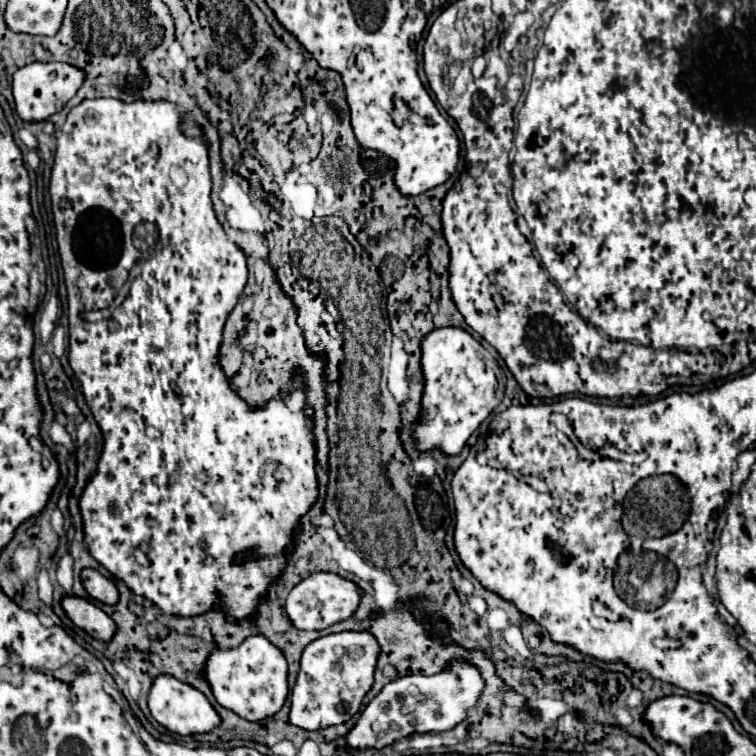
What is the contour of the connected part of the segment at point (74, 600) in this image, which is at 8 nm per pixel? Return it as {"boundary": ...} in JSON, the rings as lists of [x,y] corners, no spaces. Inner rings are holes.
{"boundary":[[[66,595],[66,597],[62,597],[60,605],[66,611],[66,615],[70,617],[70,621],[76,627],[84,629],[88,635],[92,635],[94,639],[100,639],[100,641],[110,641],[112,639],[112,633],[116,631],[116,625],[94,603],[86,601],[86,599],[80,599],[80,597],[74,597],[74,595]]]}

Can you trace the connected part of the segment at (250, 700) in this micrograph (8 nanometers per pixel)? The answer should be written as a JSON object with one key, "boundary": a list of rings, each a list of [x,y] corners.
{"boundary":[[[248,637],[234,649],[214,647],[206,657],[204,677],[216,701],[246,721],[260,721],[278,713],[288,695],[288,663],[266,637]]]}

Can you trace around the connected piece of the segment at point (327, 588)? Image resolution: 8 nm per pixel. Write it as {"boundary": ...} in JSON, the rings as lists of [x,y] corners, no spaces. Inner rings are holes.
{"boundary":[[[314,573],[308,579],[300,581],[288,595],[286,613],[298,629],[326,629],[338,621],[348,619],[360,601],[360,591],[354,583],[334,575],[334,573]]]}

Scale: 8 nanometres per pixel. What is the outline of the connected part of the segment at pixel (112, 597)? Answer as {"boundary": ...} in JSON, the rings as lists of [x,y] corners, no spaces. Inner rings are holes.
{"boundary":[[[82,569],[80,577],[82,577],[82,585],[90,597],[94,597],[96,601],[106,603],[106,605],[118,603],[116,585],[110,579],[106,579],[102,573],[98,573],[96,569]]]}

